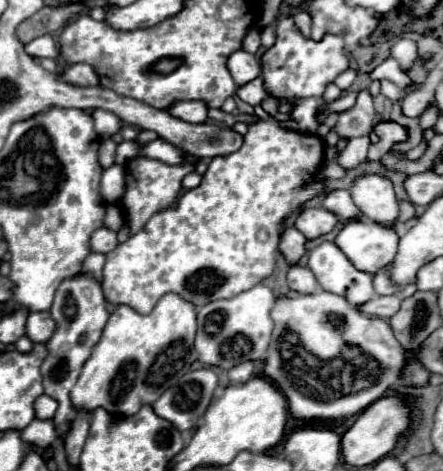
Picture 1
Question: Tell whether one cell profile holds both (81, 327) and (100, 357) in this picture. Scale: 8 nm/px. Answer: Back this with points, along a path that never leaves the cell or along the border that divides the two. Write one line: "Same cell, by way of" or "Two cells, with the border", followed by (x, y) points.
Two cells, with the border (75, 408), (70, 399), (70, 391), (77, 383), (82, 365), (90, 357), (92, 349), (100, 342), (104, 327), (109, 319), (110, 311)

